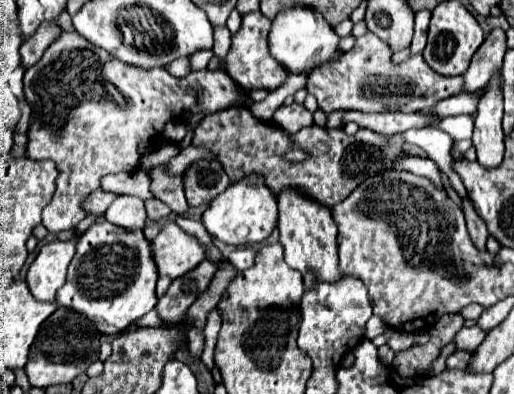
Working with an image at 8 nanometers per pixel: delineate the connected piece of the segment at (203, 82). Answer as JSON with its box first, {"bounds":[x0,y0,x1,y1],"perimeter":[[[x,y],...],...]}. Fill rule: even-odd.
{"bounds":[24,34,240,234],"perimeter":[[[62,34],[44,56],[26,70],[24,74],[24,96],[32,106],[30,130],[28,130],[28,158],[32,160],[54,160],[58,168],[56,178],[56,196],[42,210],[42,224],[48,232],[58,234],[62,230],[72,230],[84,218],[82,202],[88,194],[100,188],[100,178],[106,174],[118,172],[134,172],[138,170],[138,142],[150,140],[156,134],[162,134],[166,122],[172,118],[192,112],[192,114],[212,114],[228,108],[238,100],[240,92],[230,76],[216,70],[200,70],[190,72],[186,78],[174,78],[166,68],[156,70],[140,70],[134,66],[126,66],[116,58],[108,58],[104,50],[92,46],[80,34]]]}

